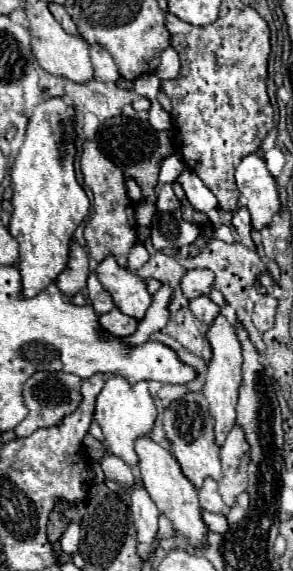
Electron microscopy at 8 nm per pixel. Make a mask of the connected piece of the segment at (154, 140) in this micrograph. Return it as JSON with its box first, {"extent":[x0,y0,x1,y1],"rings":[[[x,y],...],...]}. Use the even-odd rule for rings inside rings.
{"extent":[98,116,174,226],"rings":[[[114,116],[108,118],[106,122],[102,122],[98,134],[98,148],[104,152],[104,156],[108,156],[108,160],[112,160],[118,168],[122,168],[122,172],[136,180],[136,184],[142,188],[142,194],[148,198],[144,208],[136,210],[136,218],[140,226],[150,226],[152,214],[154,214],[154,186],[158,182],[158,172],[160,172],[160,164],[166,156],[174,154],[174,136],[170,130],[158,132],[154,130],[146,120],[142,118],[124,118],[124,116]]]}

